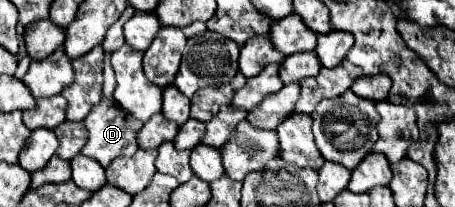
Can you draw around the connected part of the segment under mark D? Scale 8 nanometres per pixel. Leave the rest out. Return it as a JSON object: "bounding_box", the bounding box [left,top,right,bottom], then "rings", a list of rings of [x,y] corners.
{"bounding_box":[83,100,143,168],"rings":[[[101,100],[97,106],[93,106],[93,110],[87,114],[87,118],[83,120],[85,122],[85,128],[89,132],[89,138],[87,138],[87,144],[83,146],[83,154],[97,160],[103,168],[109,166],[109,162],[117,156],[133,156],[137,152],[137,130],[143,126],[141,120],[133,118],[131,114],[125,114],[125,110],[121,110],[115,102],[109,102],[109,100]]]}

